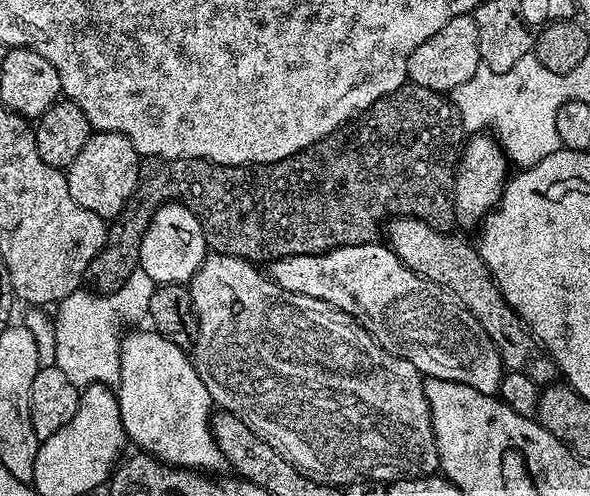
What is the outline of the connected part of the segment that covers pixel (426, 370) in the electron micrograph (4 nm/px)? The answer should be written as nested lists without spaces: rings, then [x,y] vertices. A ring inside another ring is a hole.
[[[376,240],[356,246],[342,246],[323,254],[276,258],[270,263],[269,274],[278,286],[289,292],[325,300],[330,306],[353,316],[370,334],[375,335],[384,350],[397,358],[409,360],[409,364],[416,366],[419,373],[427,378],[469,384],[469,388],[477,388],[477,392],[498,395],[505,367],[485,328],[461,305],[458,296],[413,272],[391,251],[390,245]]]

